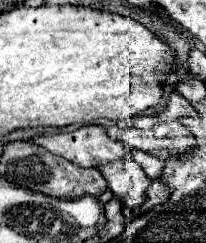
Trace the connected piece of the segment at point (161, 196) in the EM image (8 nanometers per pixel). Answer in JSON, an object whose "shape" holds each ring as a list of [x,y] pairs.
{"shape":[[[154,180],[152,186],[148,188],[148,198],[146,198],[146,202],[144,202],[140,208],[134,208],[132,212],[130,212],[128,208],[124,208],[124,214],[126,214],[126,218],[130,218],[130,214],[132,214],[132,216],[140,216],[140,214],[144,214],[144,212],[150,212],[154,206],[164,204],[164,202],[168,200],[168,196],[170,196],[170,188],[168,188],[166,184]]]}

